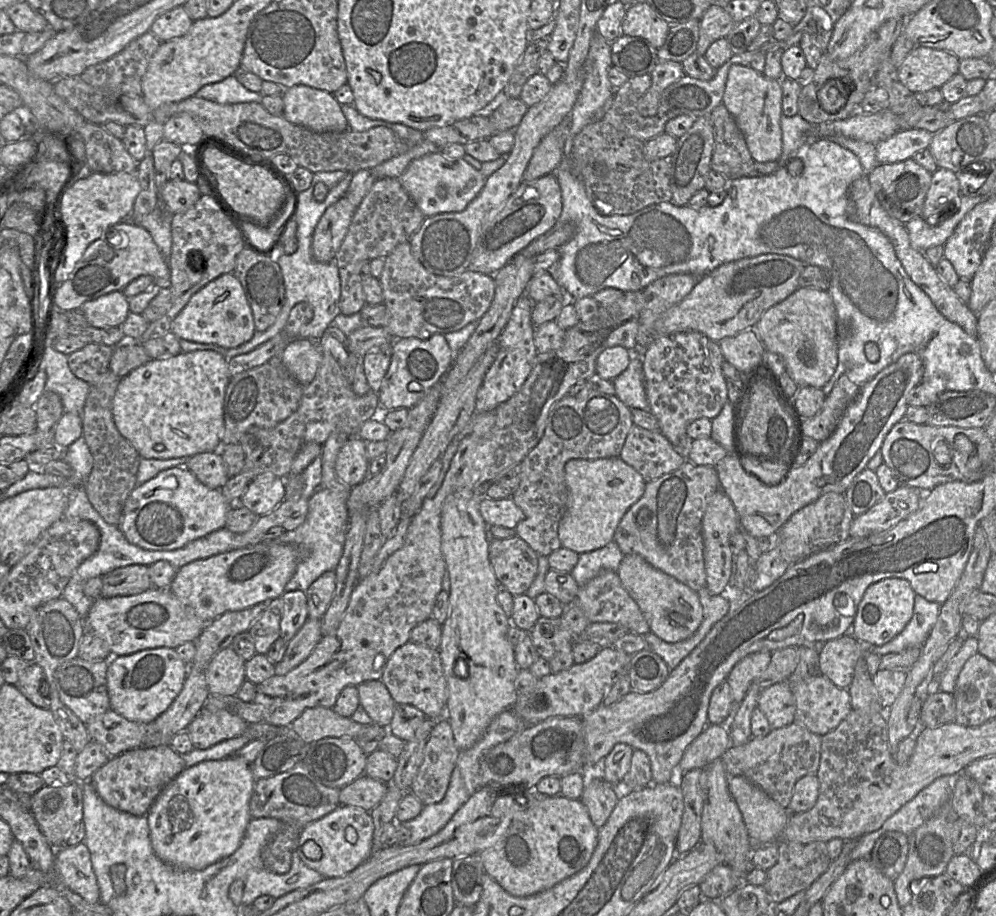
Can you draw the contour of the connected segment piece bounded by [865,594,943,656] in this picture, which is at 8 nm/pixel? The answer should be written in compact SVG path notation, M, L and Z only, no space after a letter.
M916 594L913 616L906 627L882 646L865 645L867 651L873 651L882 656L915 646L923 646L939 617L942 605Z

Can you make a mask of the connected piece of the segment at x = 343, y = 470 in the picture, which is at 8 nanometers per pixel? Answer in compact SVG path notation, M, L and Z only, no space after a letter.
M352 437L346 441L337 455L335 472L342 482L352 488L369 476L369 463L365 441Z

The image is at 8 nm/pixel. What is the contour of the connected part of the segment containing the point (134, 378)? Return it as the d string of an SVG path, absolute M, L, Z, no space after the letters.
M212 350L151 359L121 378L112 400L114 422L141 458L170 459L218 451L229 381L229 361Z

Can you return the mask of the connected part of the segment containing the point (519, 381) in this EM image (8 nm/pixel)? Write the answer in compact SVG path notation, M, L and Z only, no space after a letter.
M527 294L516 301L509 321L498 339L497 357L488 369L476 394L476 413L494 411L498 405L519 392L529 376L538 354L533 337L535 327L531 321L533 305L534 302Z

